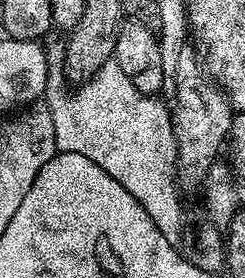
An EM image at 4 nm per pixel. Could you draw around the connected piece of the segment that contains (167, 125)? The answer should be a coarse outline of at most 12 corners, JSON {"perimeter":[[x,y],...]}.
{"perimeter":[[49,62],[56,148],[97,161],[167,239],[183,231],[168,104],[106,63],[67,91]]}

